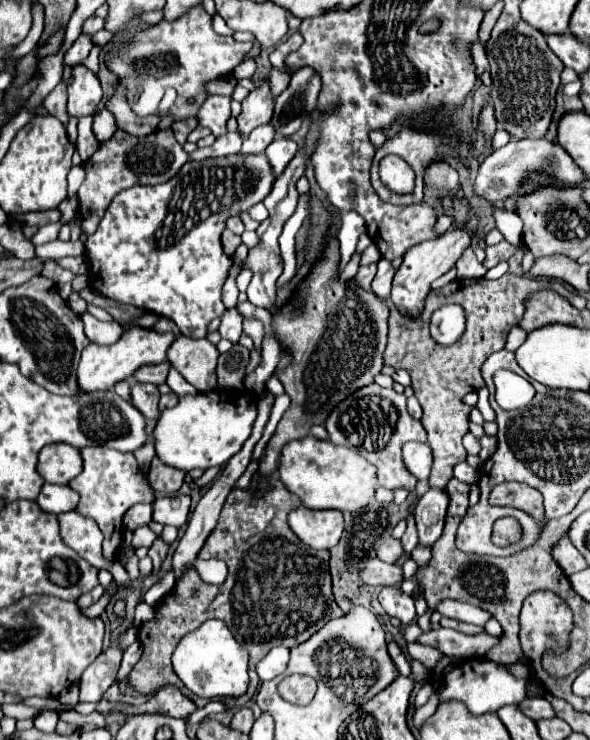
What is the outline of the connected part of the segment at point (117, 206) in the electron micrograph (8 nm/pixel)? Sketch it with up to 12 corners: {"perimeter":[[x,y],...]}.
{"perimeter":[[266,155],[188,161],[118,193],[90,285],[202,339],[222,317],[226,219]]}

